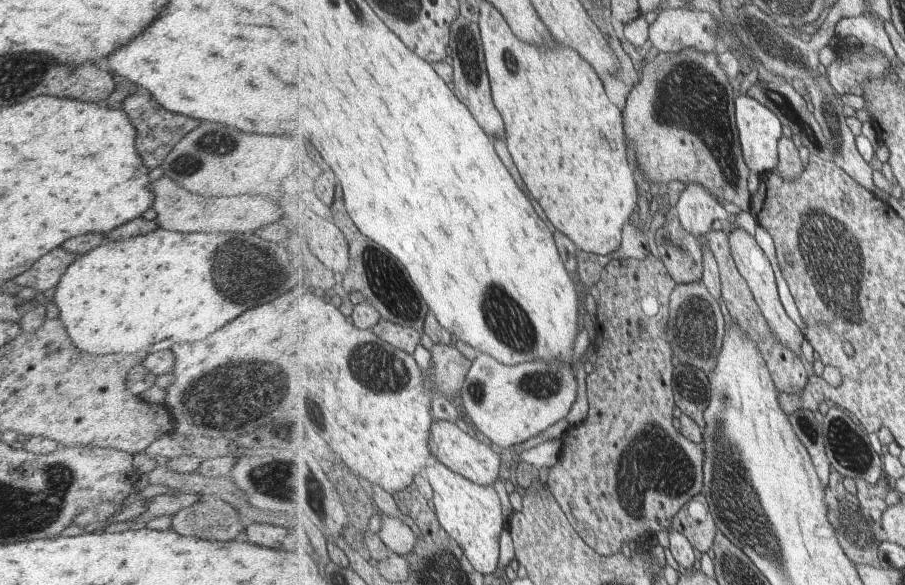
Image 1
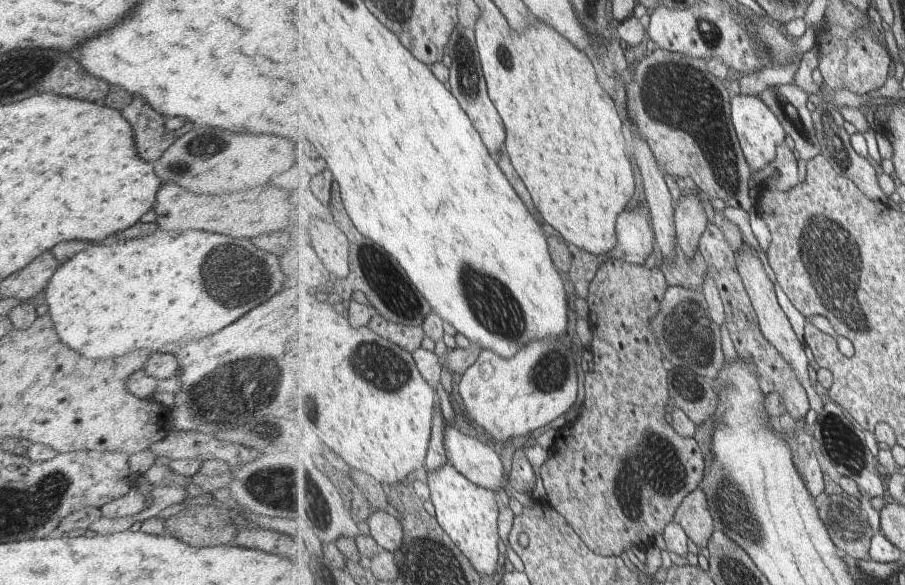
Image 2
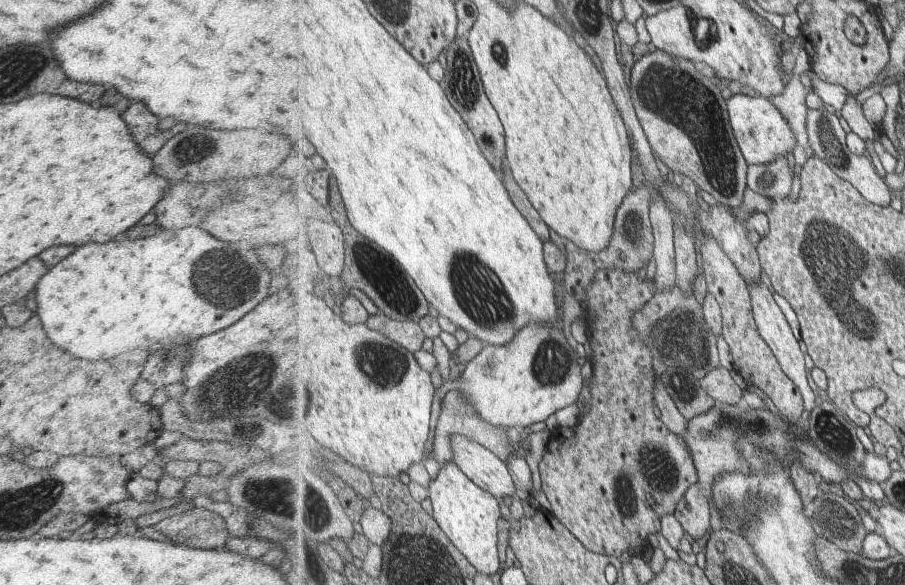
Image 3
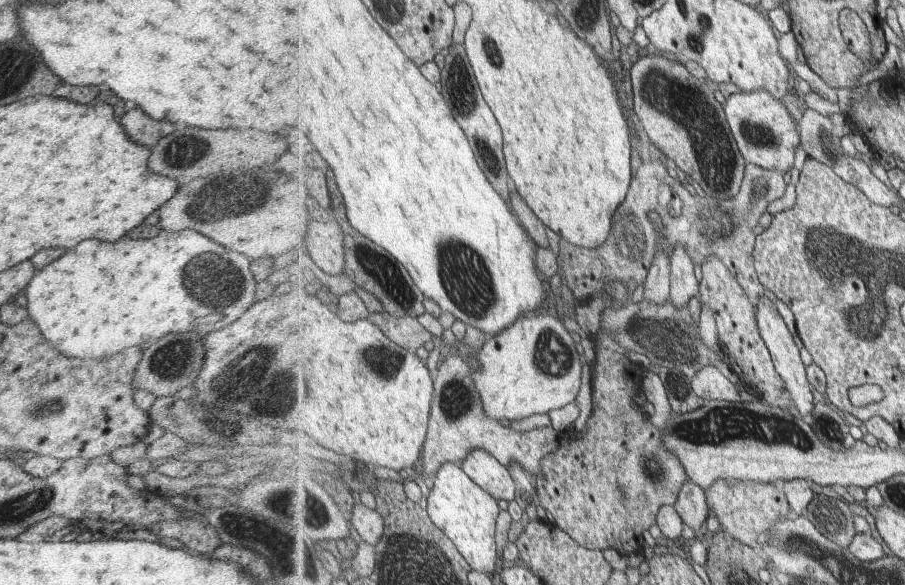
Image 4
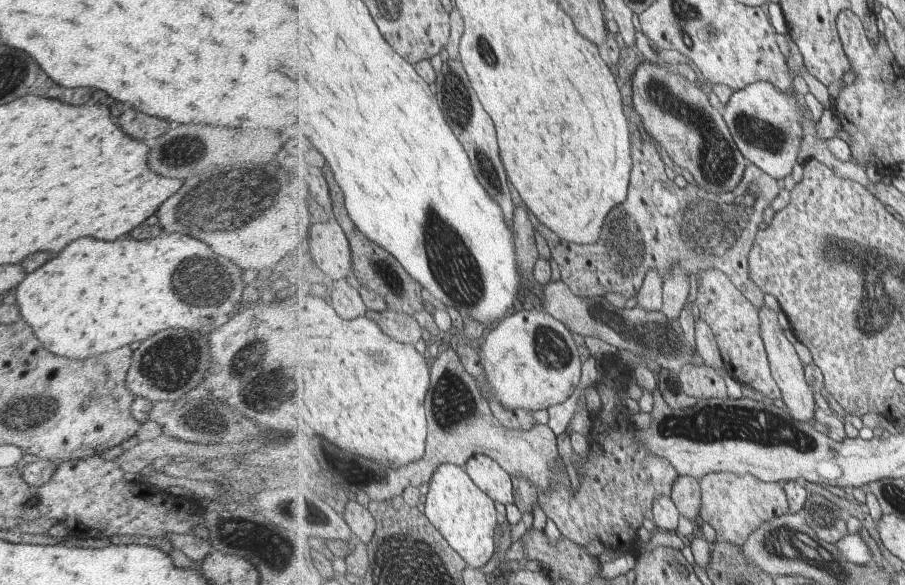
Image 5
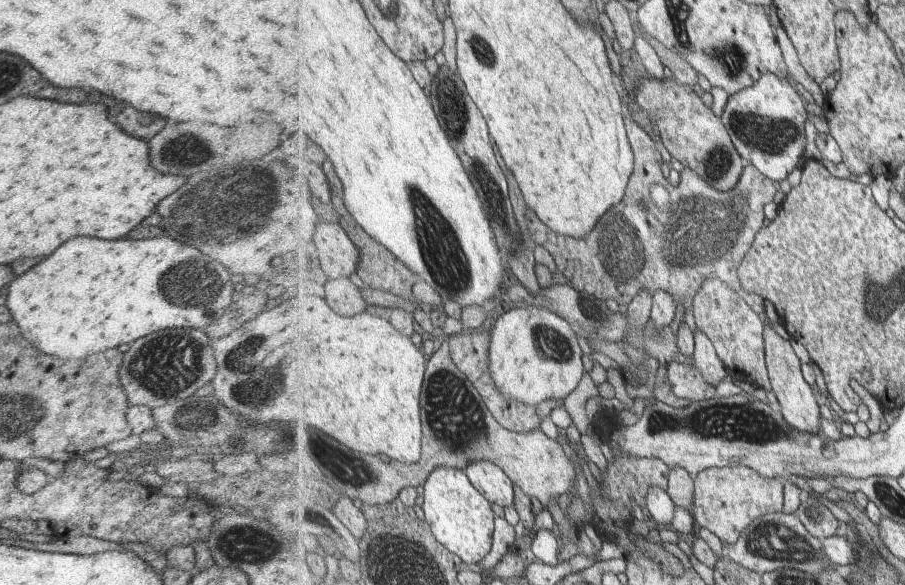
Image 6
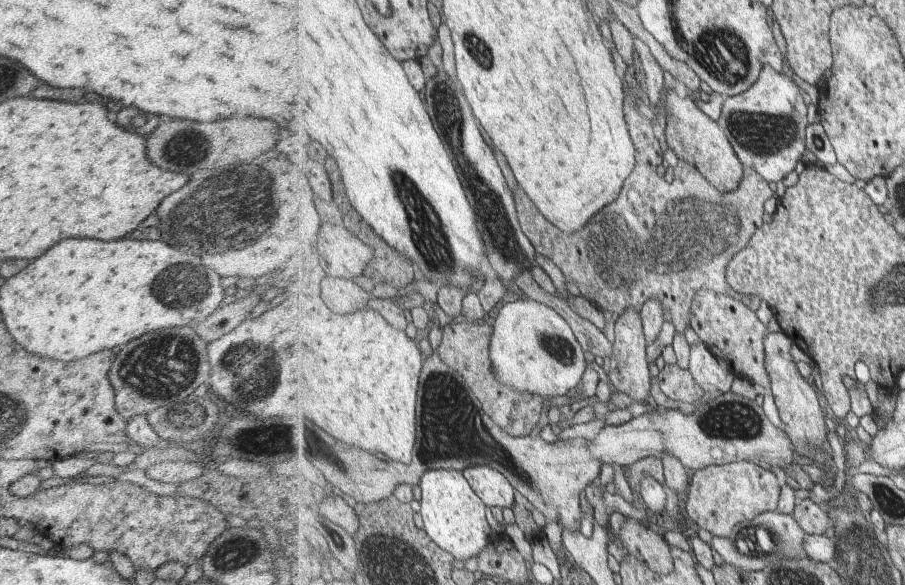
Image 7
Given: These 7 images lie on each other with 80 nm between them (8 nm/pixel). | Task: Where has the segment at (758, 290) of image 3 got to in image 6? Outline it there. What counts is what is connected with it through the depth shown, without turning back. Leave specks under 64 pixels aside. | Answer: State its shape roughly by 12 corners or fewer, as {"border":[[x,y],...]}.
{"border":[[764,330],[770,398],[791,427],[819,434],[817,396],[783,330]]}

